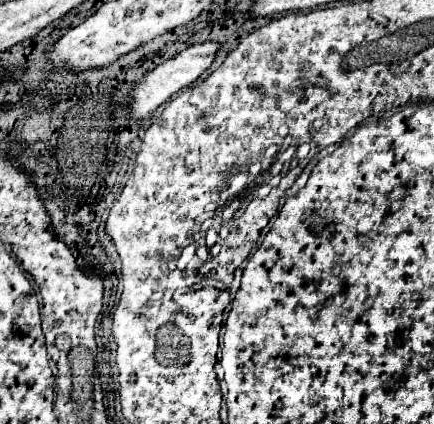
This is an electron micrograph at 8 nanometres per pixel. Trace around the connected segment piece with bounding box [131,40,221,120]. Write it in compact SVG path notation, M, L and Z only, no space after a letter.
M201 42L201 44L193 44L187 50L183 50L181 54L177 54L175 58L163 62L161 66L157 66L153 72L145 74L141 82L135 84L133 88L133 104L131 104L131 116L145 120L157 106L161 106L163 102L167 102L173 94L177 94L179 90L187 88L189 84L193 84L205 70L211 68L215 54L221 50L221 42Z

